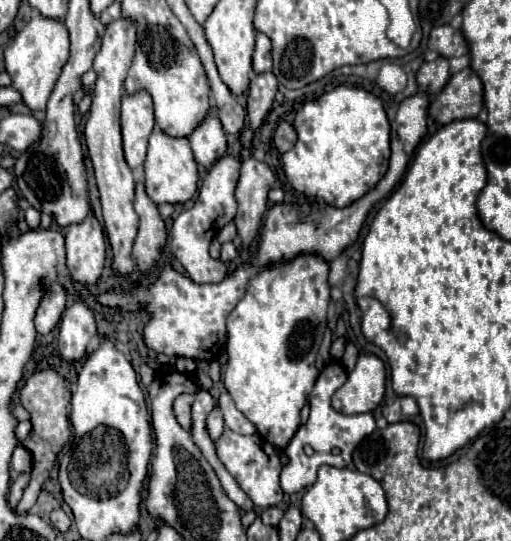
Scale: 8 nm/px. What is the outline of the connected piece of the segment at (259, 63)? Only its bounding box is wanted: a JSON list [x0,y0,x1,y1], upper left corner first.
[253,34,273,74]

